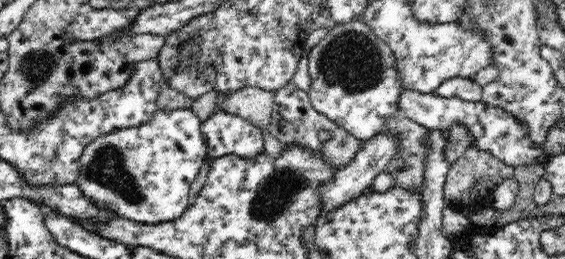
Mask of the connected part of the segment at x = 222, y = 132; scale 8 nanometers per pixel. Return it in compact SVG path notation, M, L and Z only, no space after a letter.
M215 112L202 123L201 130L212 158L236 155L250 159L265 153L262 130L238 115Z

